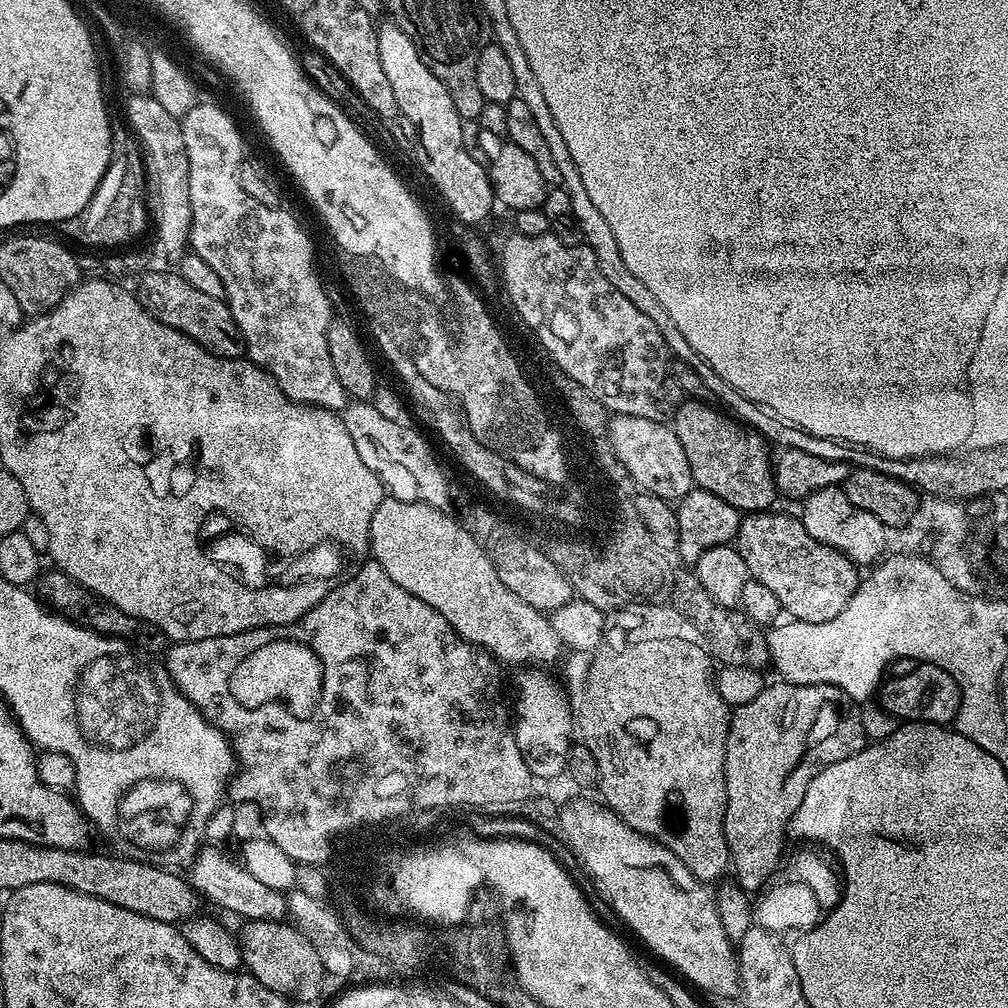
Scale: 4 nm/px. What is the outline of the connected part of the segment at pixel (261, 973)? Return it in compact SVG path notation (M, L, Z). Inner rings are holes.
M250 920L238 932L240 958L243 967L262 986L286 996L293 1002L312 1000L320 992L320 982L325 978L322 962L314 946L304 937L299 928L278 920Z

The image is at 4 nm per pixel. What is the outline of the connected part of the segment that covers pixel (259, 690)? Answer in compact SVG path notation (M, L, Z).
M284 624L284 634L272 636L272 628L270 628L270 638L266 634L268 634L268 627L262 628L262 644L256 644L256 652L248 652L246 660L238 656L238 664L242 664L240 688L234 694L238 696L238 700L242 700L248 706L262 704L265 698L272 698L272 696L286 696L296 714L300 716L310 714L314 704L318 704L320 700L324 684L324 680L319 680L320 666L312 656L312 648L310 648L312 640L308 642L304 638L290 636L286 624Z

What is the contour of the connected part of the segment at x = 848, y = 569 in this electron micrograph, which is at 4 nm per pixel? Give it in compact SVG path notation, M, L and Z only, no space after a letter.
M776 511L750 512L740 521L740 528L734 537L734 546L742 554L742 562L746 562L749 577L762 582L762 586L767 586L778 598L781 609L791 619L802 622L830 622L830 618L834 618L834 614L842 614L846 602L850 602L856 585L862 579L861 573L856 573L859 572L857 565L853 564L846 554L810 535L803 519L796 517L795 520L784 512Z

